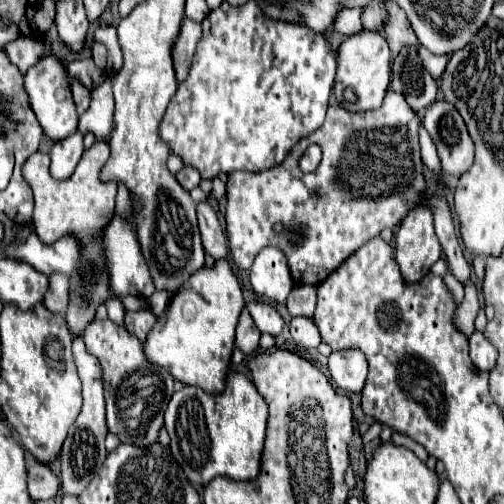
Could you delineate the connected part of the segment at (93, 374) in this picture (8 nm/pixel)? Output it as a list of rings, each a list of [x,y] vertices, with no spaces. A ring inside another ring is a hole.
[[[73,336],[73,356],[77,362],[79,378],[83,382],[83,408],[73,426],[69,428],[69,434],[63,442],[59,462],[61,462],[61,492],[65,494],[81,494],[89,486],[89,478],[97,474],[97,470],[103,466],[105,456],[109,454],[105,448],[105,436],[109,432],[107,420],[105,420],[105,382],[101,382],[101,364],[97,358],[93,358],[83,344],[83,336]]]

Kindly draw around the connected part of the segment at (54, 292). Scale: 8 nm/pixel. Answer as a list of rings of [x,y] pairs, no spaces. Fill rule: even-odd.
[[[53,274],[49,278],[49,290],[43,298],[45,308],[51,310],[53,314],[59,314],[61,318],[65,318],[65,310],[69,308],[69,300],[71,300],[69,280],[63,274]]]

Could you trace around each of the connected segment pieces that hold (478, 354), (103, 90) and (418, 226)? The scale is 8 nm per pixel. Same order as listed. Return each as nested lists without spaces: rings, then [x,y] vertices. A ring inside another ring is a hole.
[[[473,332],[469,336],[469,356],[473,360],[473,364],[479,368],[479,370],[485,370],[489,372],[495,362],[497,362],[497,350],[489,344],[489,340],[481,334],[481,332]]]
[[[107,74],[107,80],[91,92],[91,106],[79,118],[79,132],[93,132],[99,140],[109,142],[109,130],[113,128],[113,74]]]
[[[417,204],[403,218],[395,236],[395,260],[403,280],[413,284],[429,274],[443,250],[433,230],[433,214],[427,206]]]

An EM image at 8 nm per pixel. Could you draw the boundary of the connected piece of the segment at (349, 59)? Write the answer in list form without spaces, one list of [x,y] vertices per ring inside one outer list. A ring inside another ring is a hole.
[[[359,32],[345,38],[337,48],[337,76],[335,76],[335,100],[349,112],[377,110],[387,94],[391,70],[389,70],[389,46],[377,32]]]

